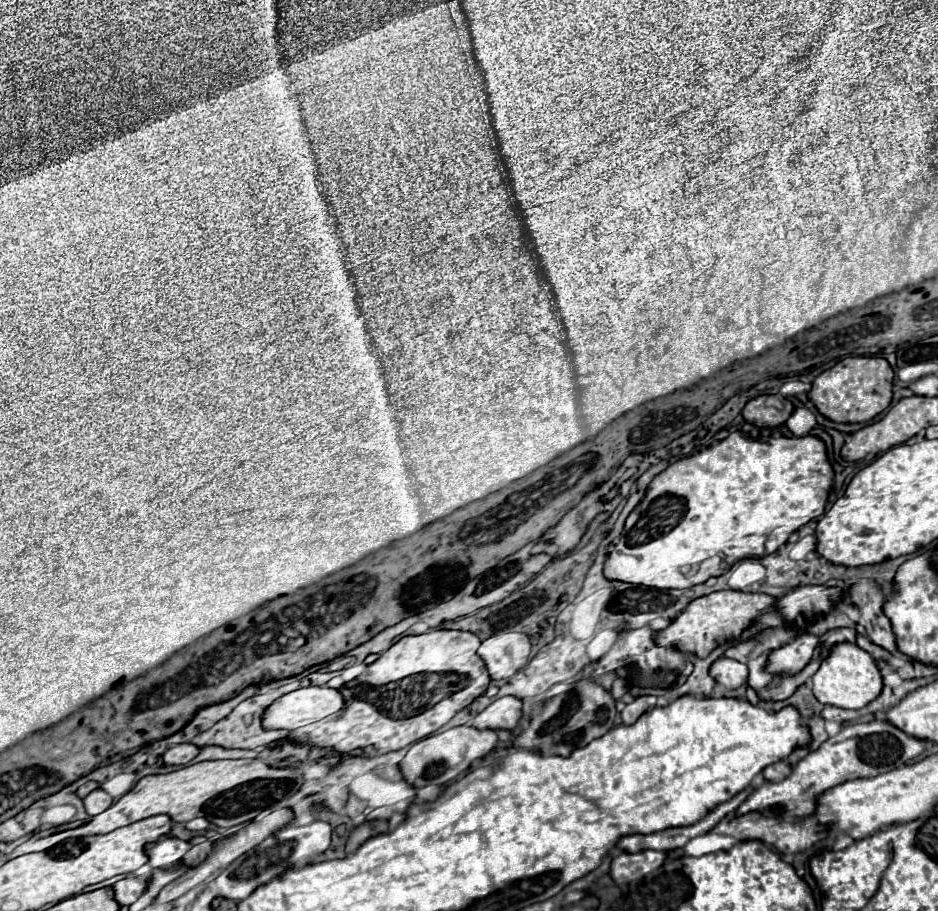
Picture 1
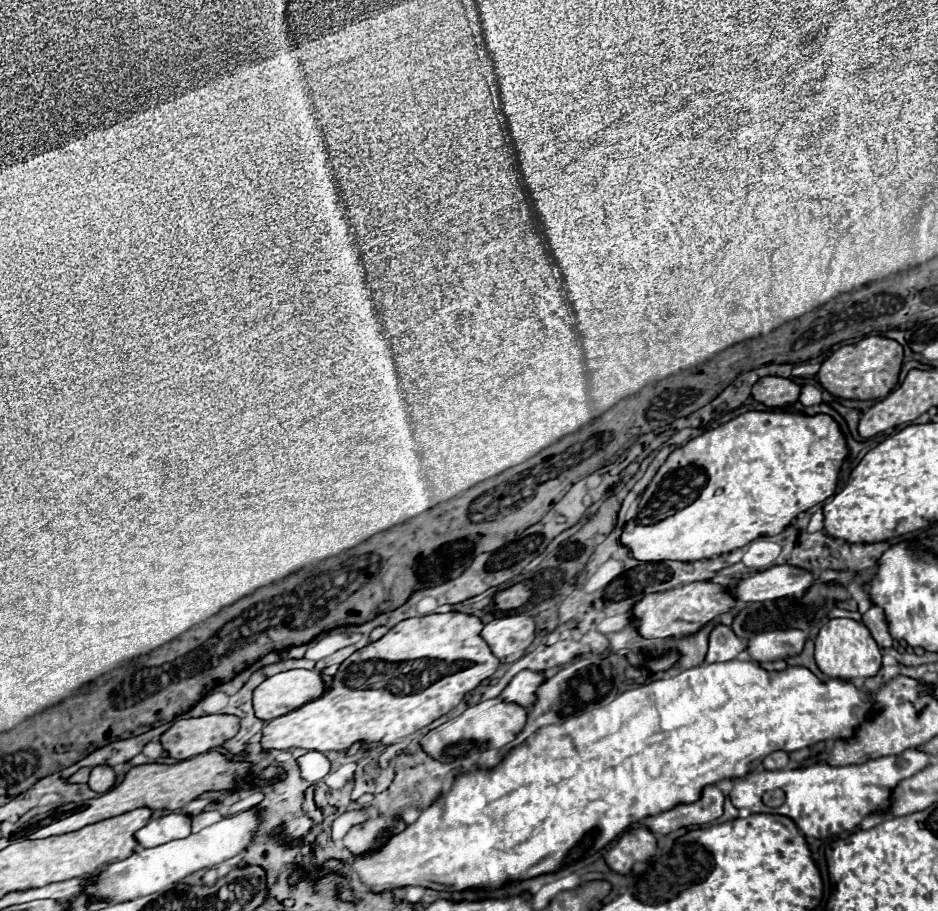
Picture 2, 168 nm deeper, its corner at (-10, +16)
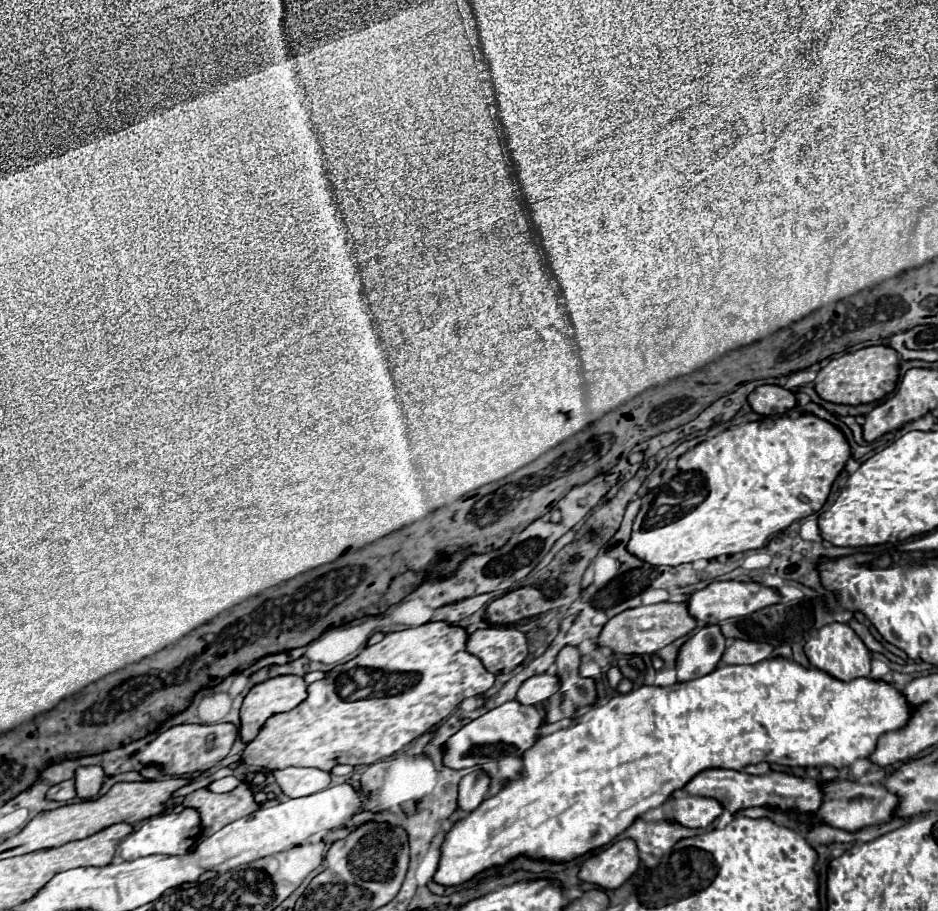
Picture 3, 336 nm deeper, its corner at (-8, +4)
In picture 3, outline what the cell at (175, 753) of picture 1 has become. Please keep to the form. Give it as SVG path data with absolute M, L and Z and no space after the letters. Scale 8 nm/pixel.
M180 724L172 726L166 732L158 734L144 750L138 750L134 756L142 764L160 766L166 776L184 776L192 772L204 772L216 762L228 756L232 744L238 738L238 728L234 724Z

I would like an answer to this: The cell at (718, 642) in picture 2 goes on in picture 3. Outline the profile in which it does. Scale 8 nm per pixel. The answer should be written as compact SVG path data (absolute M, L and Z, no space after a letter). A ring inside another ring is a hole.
M704 626L702 630L698 630L678 650L676 656L678 682L688 682L710 674L718 666L724 648L726 642L720 632L720 626ZM708 638L712 638L714 644L710 644Z

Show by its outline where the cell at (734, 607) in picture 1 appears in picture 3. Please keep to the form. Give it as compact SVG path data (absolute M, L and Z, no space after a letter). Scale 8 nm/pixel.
M662 602L650 606L638 606L632 610L624 610L610 618L600 636L596 638L596 646L608 646L614 654L654 654L676 638L688 634L696 626L696 620L688 614L686 604L678 602Z

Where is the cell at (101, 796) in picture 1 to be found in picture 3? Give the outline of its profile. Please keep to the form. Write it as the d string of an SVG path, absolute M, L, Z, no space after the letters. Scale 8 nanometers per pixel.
M82 766L78 768L76 776L74 776L74 786L76 786L76 794L82 800L90 800L94 796L98 796L98 790L104 782L104 770L100 766Z

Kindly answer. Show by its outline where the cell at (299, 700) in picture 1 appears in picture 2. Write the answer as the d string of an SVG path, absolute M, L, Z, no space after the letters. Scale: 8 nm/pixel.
M288 670L266 678L254 690L254 712L260 720L268 722L284 716L328 692L320 672L314 670Z

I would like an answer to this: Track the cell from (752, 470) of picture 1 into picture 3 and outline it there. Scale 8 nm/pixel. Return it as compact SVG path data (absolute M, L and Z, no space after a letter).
M802 414L800 418L790 418L790 416L768 416L762 418L758 422L748 422L748 424L740 424L734 428L728 428L724 432L720 432L718 436L700 442L698 446L694 446L692 450L688 450L686 454L682 454L674 466L674 470L666 470L660 478L660 486L656 486L650 494L644 496L644 504L634 520L634 528L632 528L632 538L628 542L628 552L632 552L634 556L638 556L644 562L650 562L652 566L678 566L678 564L686 564L686 562L694 562L698 558L718 558L718 556L730 556L736 552L748 552L748 550L756 550L756 548L764 548L772 538L776 538L782 530L786 530L792 522L798 522L810 514L816 514L828 494L830 494L830 486L836 480L836 476L840 474L840 470L844 468L846 460L850 458L850 444L846 440L846 436L830 422L814 416L814 414Z

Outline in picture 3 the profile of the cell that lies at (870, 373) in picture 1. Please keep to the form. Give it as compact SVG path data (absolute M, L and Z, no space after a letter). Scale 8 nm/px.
M868 346L832 358L816 376L814 388L822 400L836 404L868 404L886 398L898 382L898 354L890 346Z

